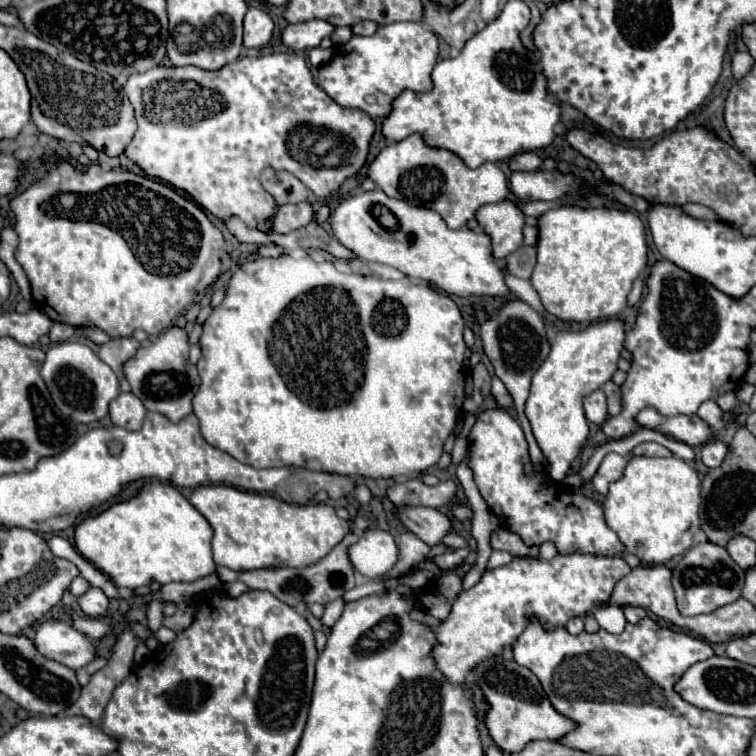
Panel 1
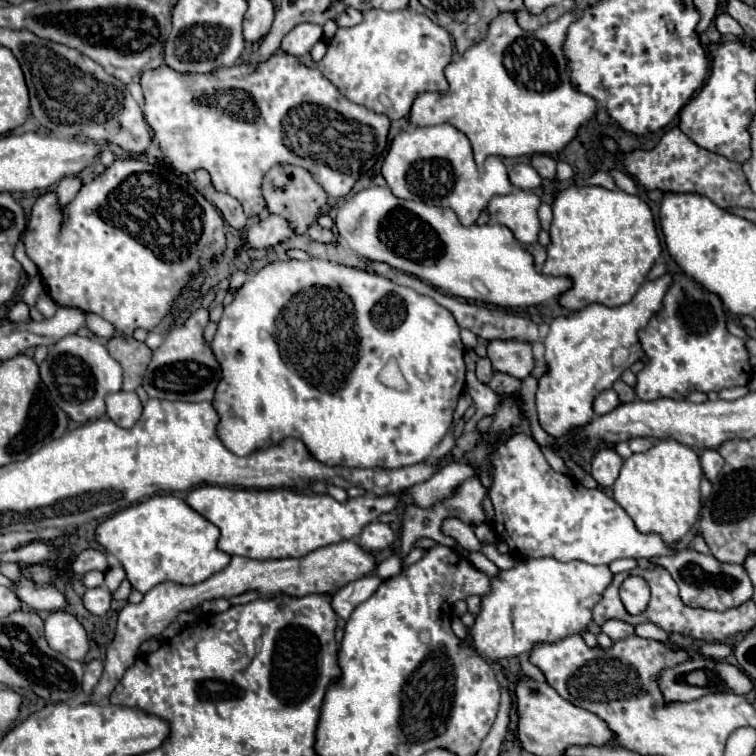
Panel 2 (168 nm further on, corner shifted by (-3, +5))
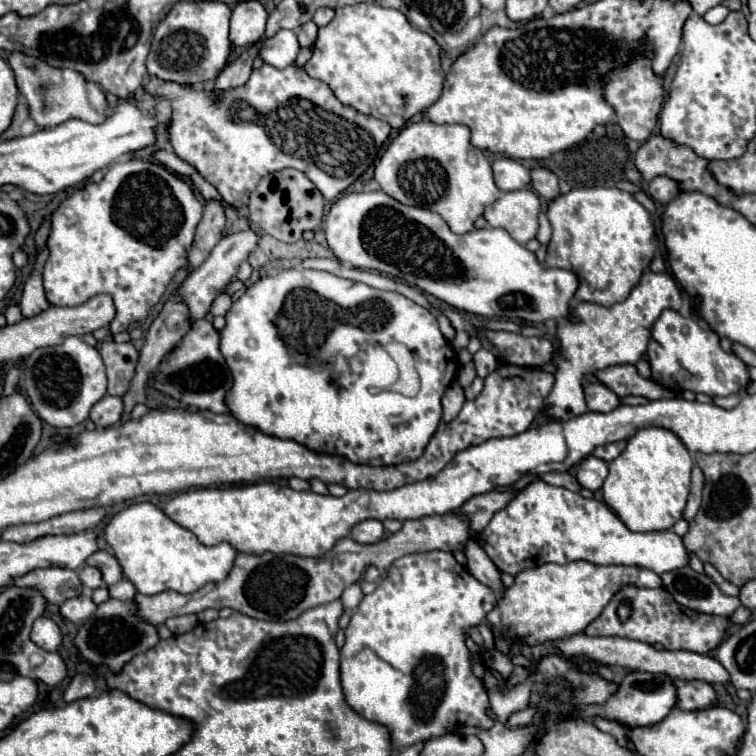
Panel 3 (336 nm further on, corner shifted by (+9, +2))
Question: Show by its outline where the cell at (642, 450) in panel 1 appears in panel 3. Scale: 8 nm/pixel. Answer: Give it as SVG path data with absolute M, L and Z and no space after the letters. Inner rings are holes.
M620 441L620 443L608 443L608 445L602 445L602 447L596 447L592 451L592 455L598 457L598 459L604 459L608 463L608 461L616 459L624 451L624 447L626 447L624 441Z

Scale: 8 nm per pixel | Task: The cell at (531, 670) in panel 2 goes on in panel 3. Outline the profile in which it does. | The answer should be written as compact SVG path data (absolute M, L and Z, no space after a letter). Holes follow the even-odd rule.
M593 717L592 723L596 725L601 731L612 735L619 745L626 747L628 742L626 739L626 730L624 727L614 721L608 721L602 717Z

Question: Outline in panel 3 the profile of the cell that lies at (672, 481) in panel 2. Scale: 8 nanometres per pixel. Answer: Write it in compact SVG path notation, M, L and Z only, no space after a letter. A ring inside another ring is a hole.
M664 427L638 429L628 437L626 449L608 463L608 477L602 487L604 501L632 531L670 529L684 511L692 467L688 449L672 431Z

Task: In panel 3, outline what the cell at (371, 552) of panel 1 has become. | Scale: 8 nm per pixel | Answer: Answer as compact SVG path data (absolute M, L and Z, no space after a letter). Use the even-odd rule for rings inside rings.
M378 519L360 521L350 533L350 537L358 543L376 543L382 539L382 535L384 535L384 525Z

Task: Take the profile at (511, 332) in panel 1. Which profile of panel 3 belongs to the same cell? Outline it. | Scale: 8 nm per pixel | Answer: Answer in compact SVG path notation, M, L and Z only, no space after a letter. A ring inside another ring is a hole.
M480 349L478 353L474 353L474 365L476 365L476 373L478 373L478 377L484 379L488 373L492 373L492 369L496 369L498 359L494 357L492 351L488 351L488 349Z

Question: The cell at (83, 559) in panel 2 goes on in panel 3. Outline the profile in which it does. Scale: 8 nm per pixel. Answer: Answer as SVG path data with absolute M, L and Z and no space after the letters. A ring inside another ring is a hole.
M112 551L94 553L92 557L88 557L88 565L98 567L98 569L102 571L102 577L104 577L106 585L112 585L112 583L118 583L118 581L124 579L122 567L120 567L120 577L118 577L118 559L114 557Z

